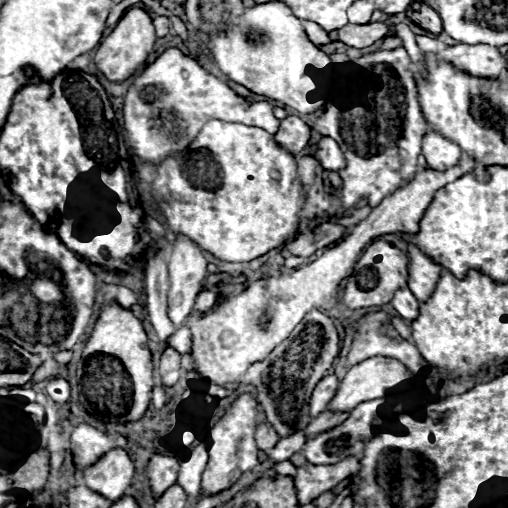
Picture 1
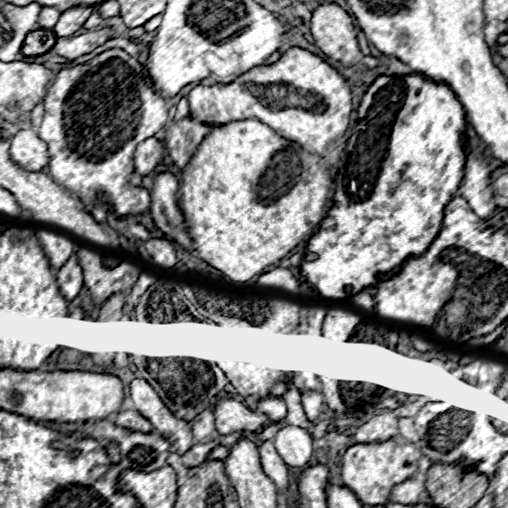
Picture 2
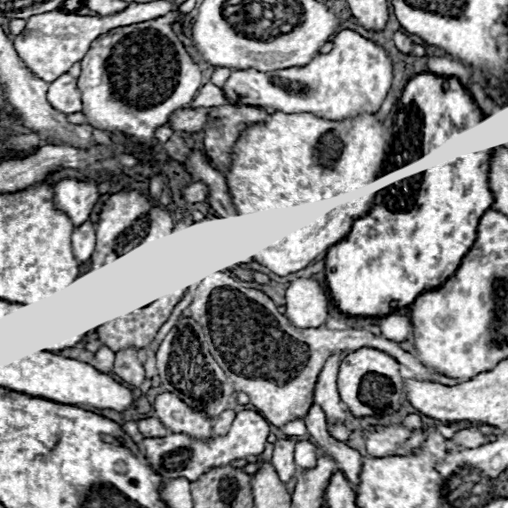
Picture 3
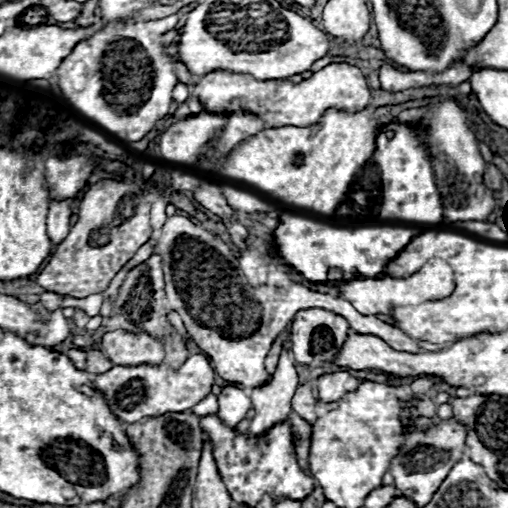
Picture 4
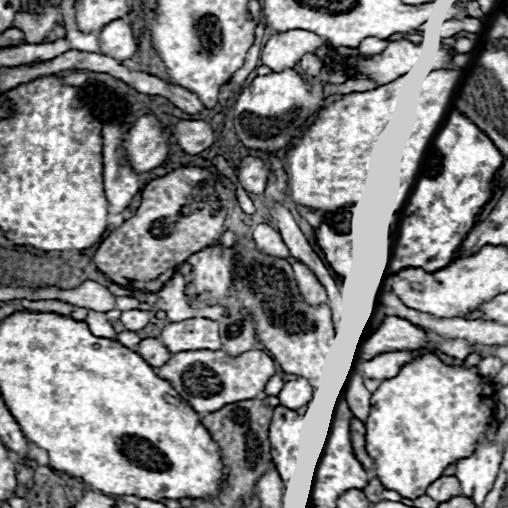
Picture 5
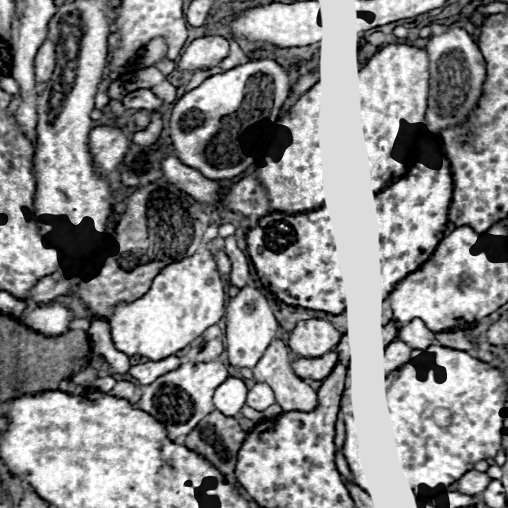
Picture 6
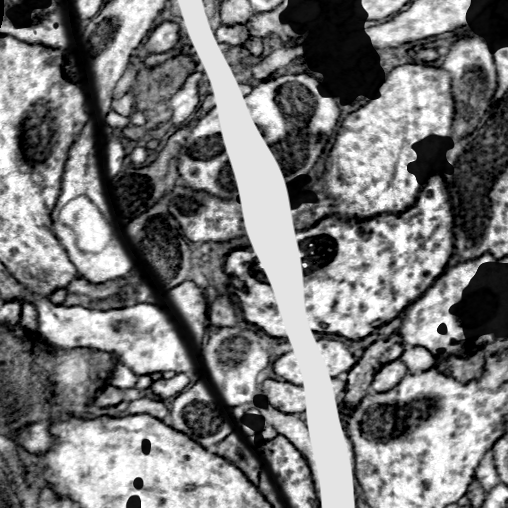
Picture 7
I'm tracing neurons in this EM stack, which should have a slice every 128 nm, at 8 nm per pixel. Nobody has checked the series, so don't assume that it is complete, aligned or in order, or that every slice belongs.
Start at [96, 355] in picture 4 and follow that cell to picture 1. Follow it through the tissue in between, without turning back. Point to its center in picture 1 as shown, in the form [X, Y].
[325, 422]

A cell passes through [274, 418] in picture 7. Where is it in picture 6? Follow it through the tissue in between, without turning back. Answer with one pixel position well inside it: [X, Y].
[293, 395]

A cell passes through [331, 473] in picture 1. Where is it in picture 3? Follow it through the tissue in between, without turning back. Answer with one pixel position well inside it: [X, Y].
[176, 494]

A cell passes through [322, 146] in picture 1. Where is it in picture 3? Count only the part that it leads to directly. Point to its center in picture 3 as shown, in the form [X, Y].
[194, 120]

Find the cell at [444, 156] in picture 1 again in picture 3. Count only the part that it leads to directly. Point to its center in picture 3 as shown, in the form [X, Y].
[63, 93]

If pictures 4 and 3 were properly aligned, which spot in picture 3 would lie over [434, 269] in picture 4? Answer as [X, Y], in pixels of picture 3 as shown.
[472, 294]

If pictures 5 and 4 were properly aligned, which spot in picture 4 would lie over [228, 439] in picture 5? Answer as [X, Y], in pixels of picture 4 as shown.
[165, 449]

